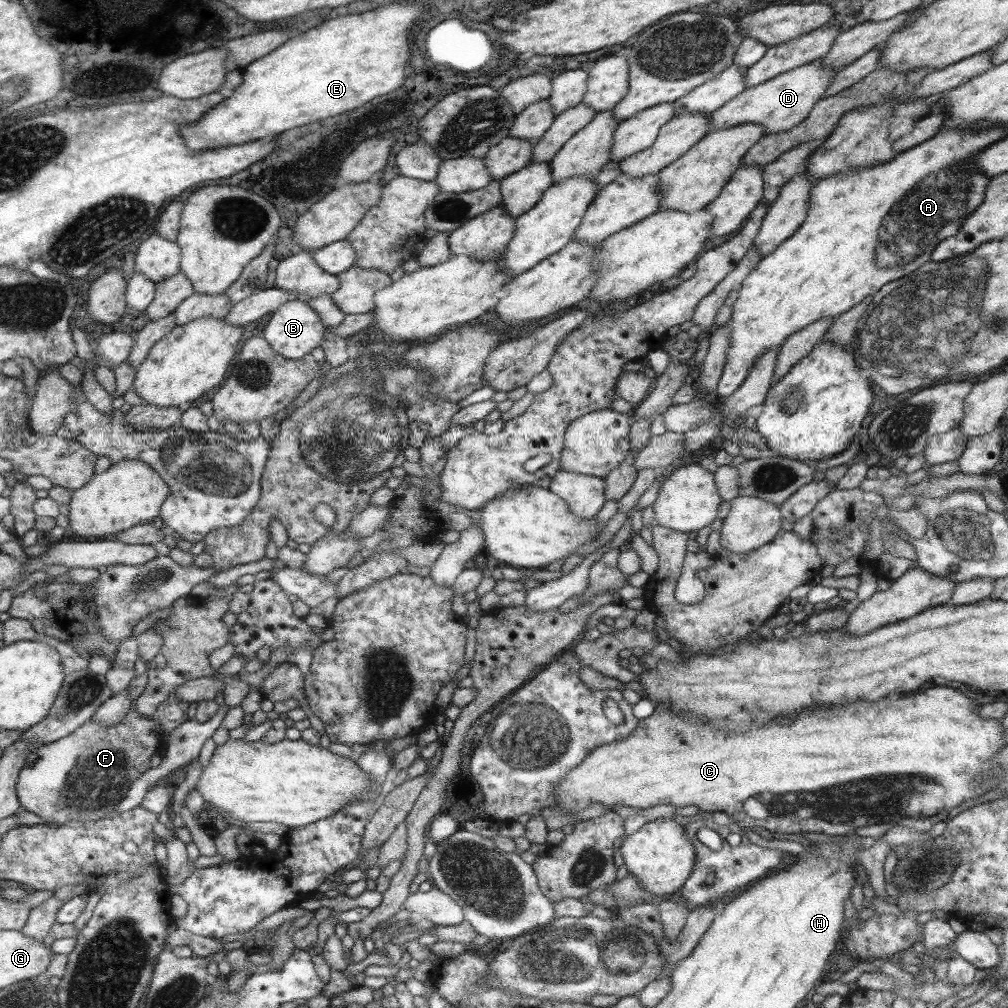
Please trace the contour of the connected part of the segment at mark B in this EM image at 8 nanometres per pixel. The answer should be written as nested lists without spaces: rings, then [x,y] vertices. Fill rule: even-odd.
[[[292,299],[273,312],[272,318],[266,324],[264,338],[278,354],[296,360],[305,357],[316,346],[321,346],[325,340],[325,330],[320,315],[313,307],[300,299]]]

